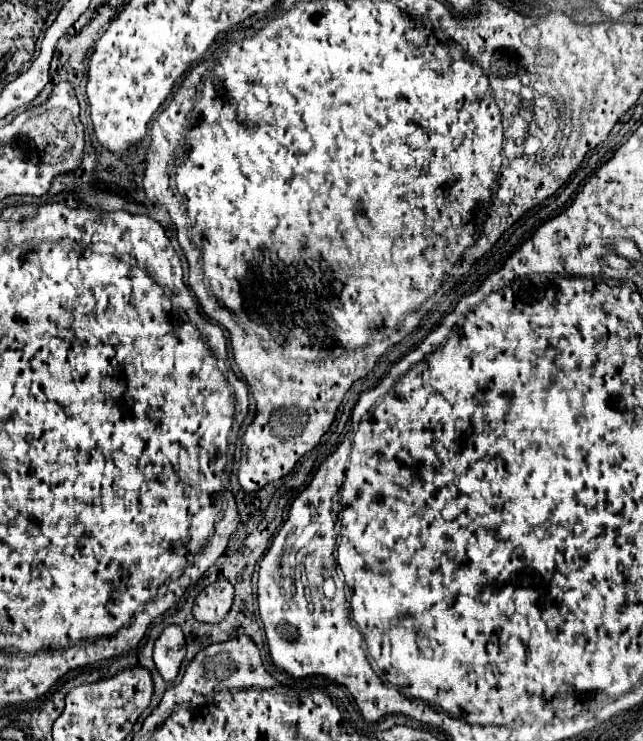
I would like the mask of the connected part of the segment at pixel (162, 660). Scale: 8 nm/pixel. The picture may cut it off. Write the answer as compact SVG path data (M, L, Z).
M168 625L154 647L154 663L164 681L174 681L186 655L186 637L178 625Z

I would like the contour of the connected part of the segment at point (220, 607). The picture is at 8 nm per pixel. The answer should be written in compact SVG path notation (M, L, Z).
M216 581L208 585L194 601L192 615L202 623L220 623L232 607L234 587L228 581Z

